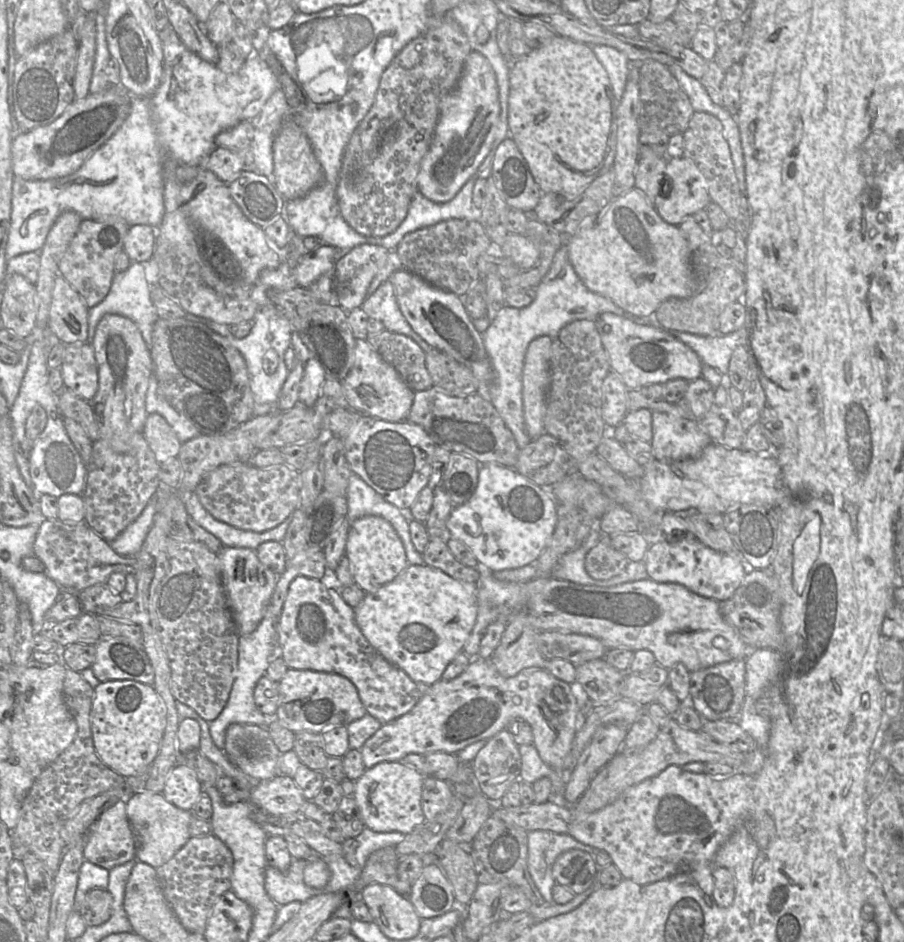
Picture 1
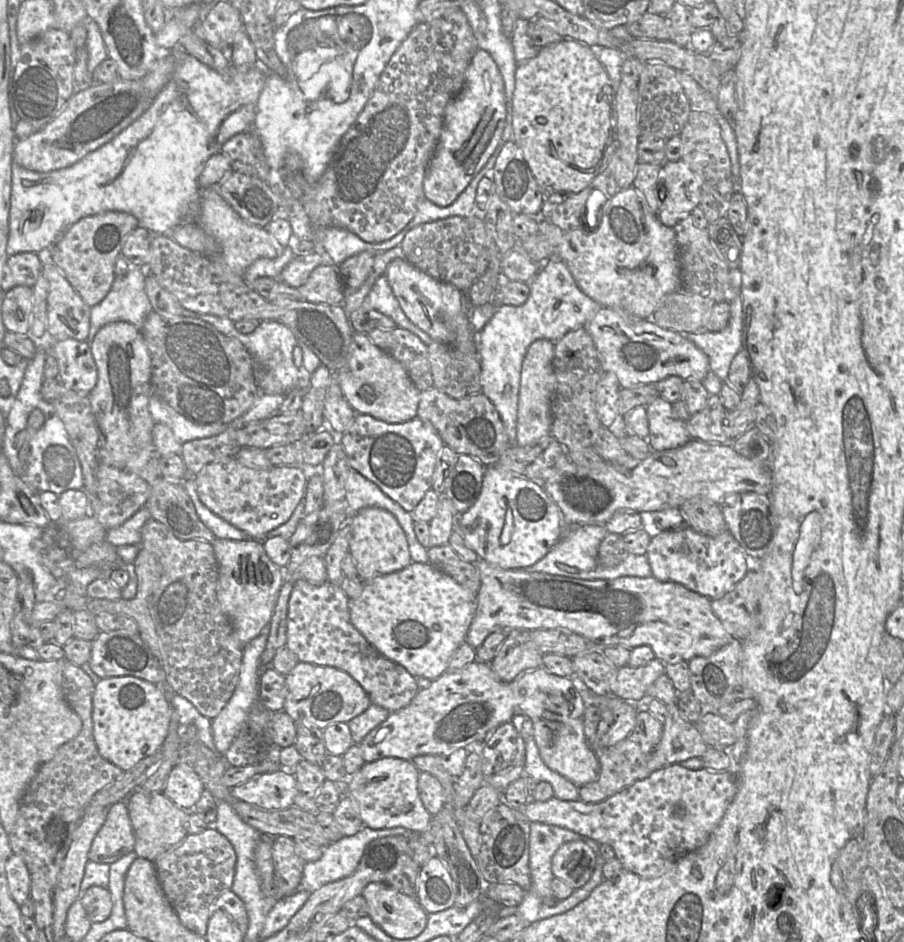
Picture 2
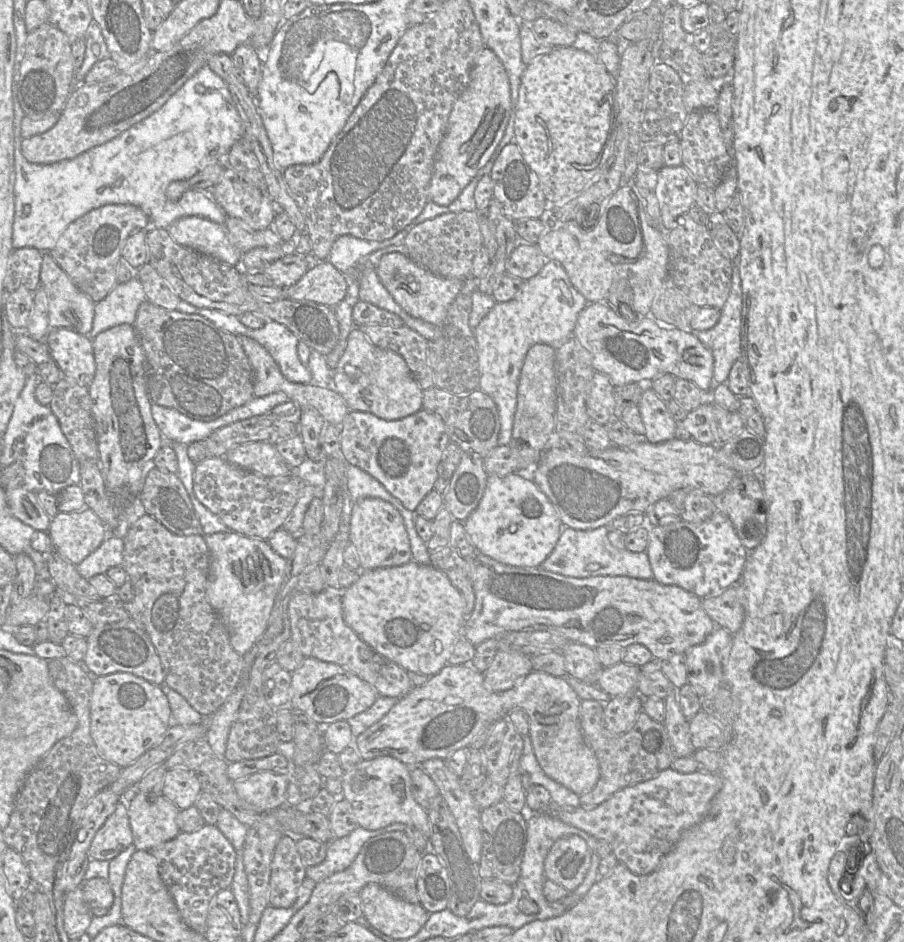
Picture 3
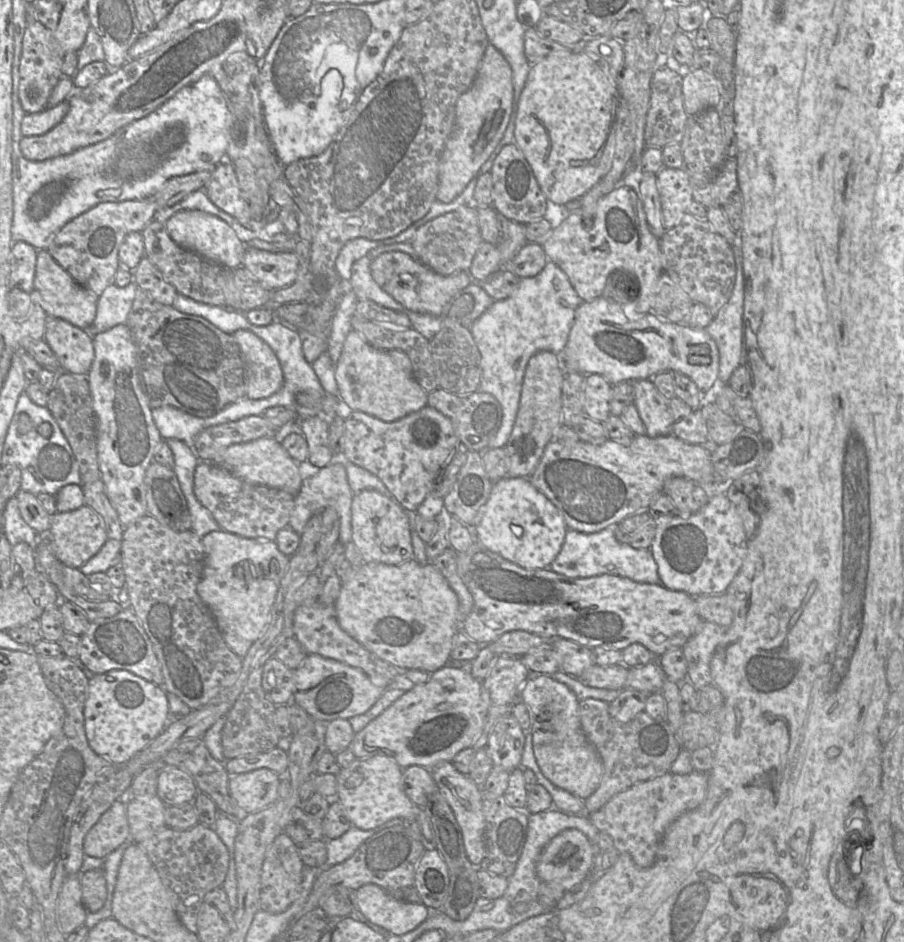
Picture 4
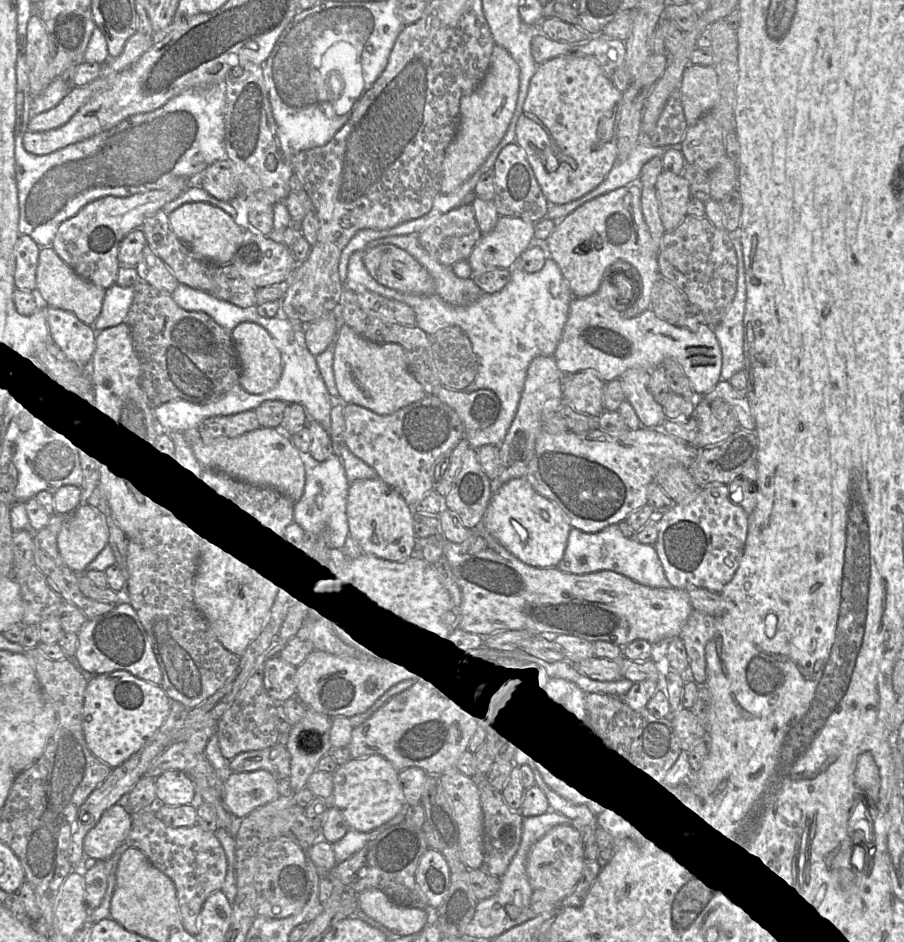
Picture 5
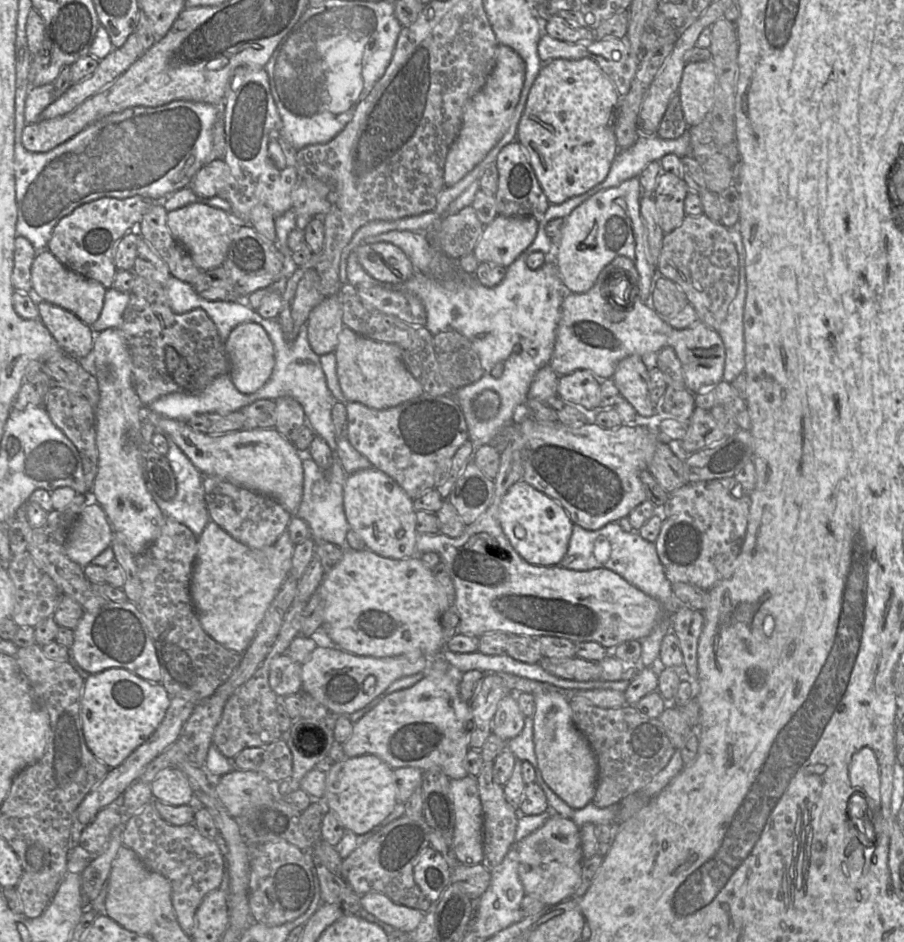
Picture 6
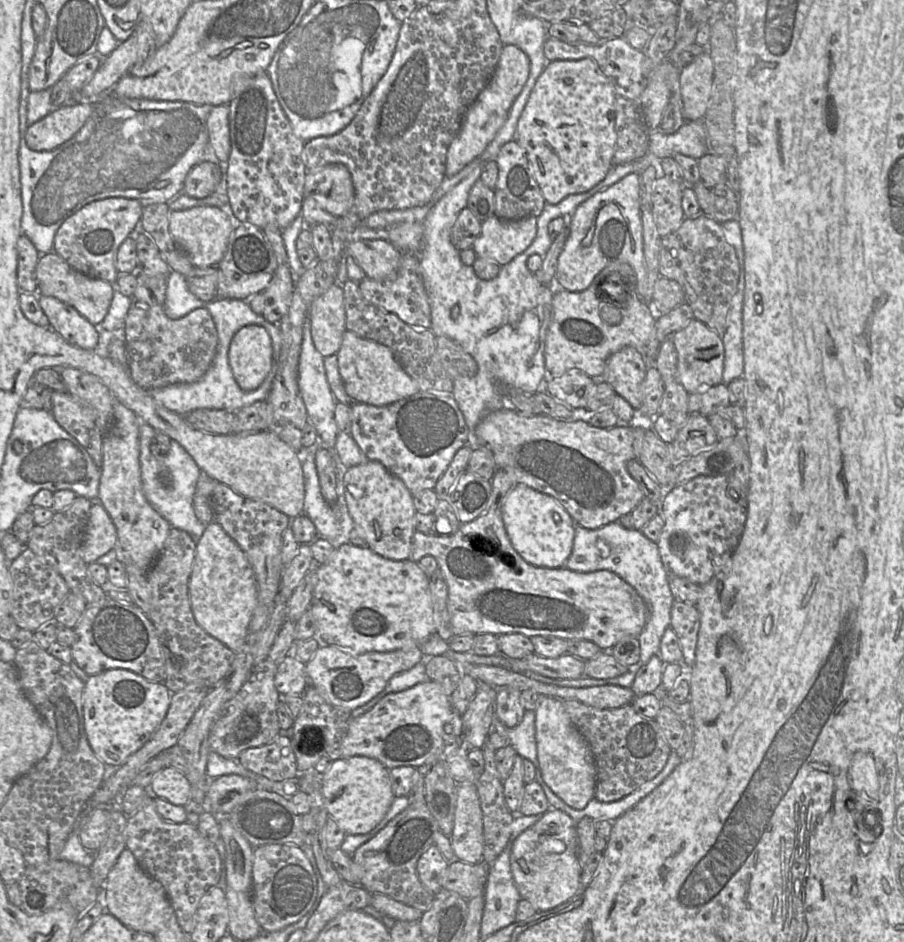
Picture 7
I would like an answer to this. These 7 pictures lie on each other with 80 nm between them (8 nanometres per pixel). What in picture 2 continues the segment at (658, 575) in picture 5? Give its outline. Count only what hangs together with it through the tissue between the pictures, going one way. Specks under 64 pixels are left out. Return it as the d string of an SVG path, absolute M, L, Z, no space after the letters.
M604 525L566 526L561 539L551 550L535 564L524 568L528 572L540 572L564 577L596 580L611 580L624 576L651 577L652 571L646 554L628 554L626 559L614 567L605 567L598 563L598 548L609 532Z

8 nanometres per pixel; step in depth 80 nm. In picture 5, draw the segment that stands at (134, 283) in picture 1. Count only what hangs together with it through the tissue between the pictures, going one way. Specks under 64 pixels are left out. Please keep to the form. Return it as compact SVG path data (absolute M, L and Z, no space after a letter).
M112 285L105 291L102 310L92 325L97 332L125 323L134 298L134 286L120 287Z

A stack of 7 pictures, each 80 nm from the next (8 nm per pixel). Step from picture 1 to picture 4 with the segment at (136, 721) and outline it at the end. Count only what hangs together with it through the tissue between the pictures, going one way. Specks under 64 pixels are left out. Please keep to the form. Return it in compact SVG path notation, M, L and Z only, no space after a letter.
M117 669L89 680L84 717L90 747L104 759L123 766L170 725L172 713L162 687L128 670Z

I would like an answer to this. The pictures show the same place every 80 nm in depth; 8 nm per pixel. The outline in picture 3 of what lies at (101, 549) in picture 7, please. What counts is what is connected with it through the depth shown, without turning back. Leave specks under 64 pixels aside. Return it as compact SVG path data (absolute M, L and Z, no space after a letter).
M84 507L71 513L59 511L52 518L48 533L53 550L77 565L100 546L109 535L109 529L93 510Z

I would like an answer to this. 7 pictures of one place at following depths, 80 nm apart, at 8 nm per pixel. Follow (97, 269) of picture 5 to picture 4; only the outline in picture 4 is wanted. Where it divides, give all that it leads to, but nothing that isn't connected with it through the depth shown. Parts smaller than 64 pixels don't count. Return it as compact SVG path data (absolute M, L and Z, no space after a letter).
M201 171L171 178L153 196L144 199L102 202L69 221L47 249L55 261L80 285L100 296L115 284L120 267L119 249L126 236L143 229L164 207L172 206L188 194L204 189L211 177L210 171Z

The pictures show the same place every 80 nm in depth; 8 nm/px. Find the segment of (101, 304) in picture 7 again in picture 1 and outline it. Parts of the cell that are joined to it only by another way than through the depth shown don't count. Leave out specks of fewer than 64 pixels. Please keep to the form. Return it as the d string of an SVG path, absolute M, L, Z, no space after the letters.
M61 275L52 290L48 331L65 345L88 341L89 308L79 293Z

